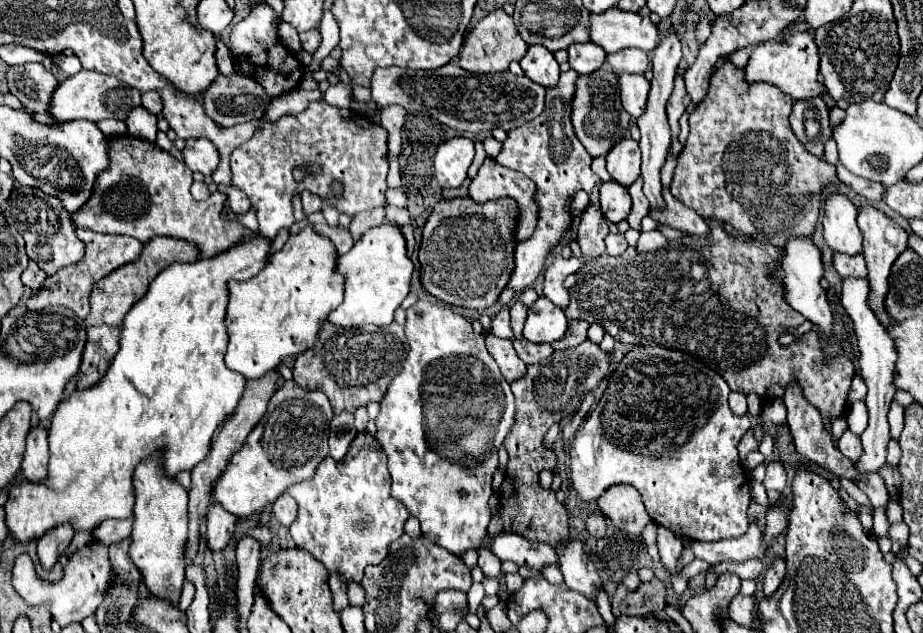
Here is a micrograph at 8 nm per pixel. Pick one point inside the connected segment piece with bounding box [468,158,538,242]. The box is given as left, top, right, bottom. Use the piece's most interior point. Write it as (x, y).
(492, 181)

